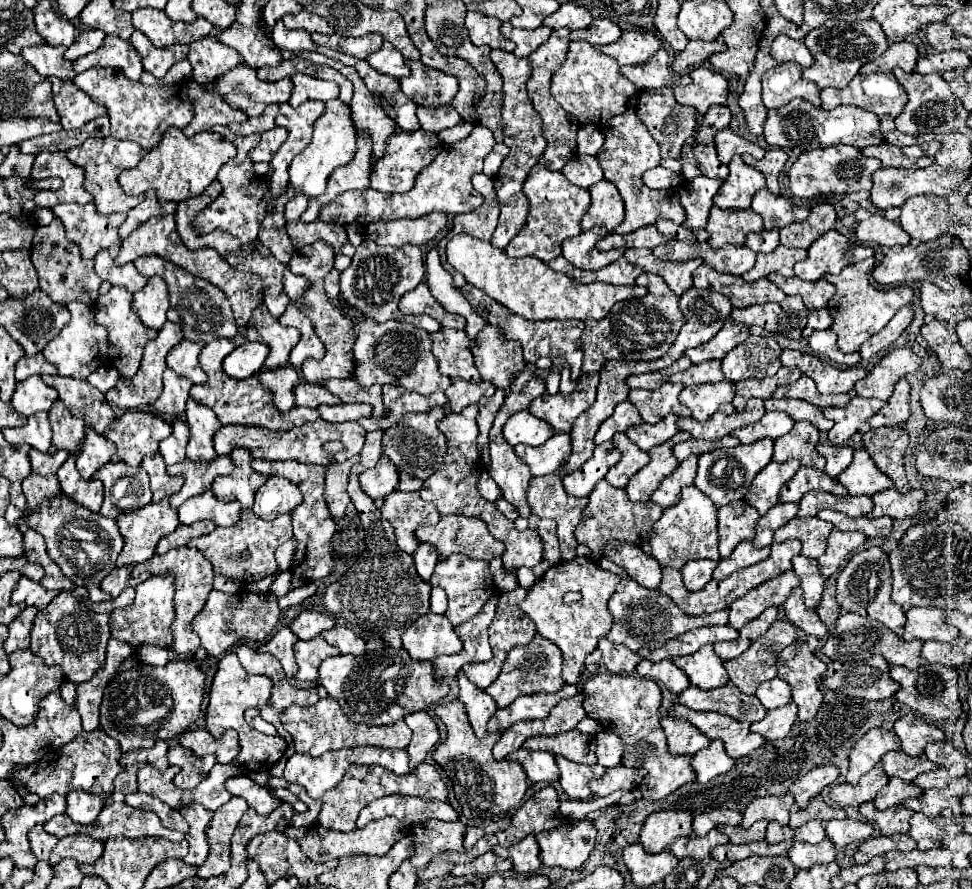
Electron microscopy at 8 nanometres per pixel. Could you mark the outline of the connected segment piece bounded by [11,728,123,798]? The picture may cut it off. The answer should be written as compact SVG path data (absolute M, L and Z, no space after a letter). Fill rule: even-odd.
M99 728L95 732L81 732L73 742L61 746L61 750L41 758L41 762L15 770L11 778L17 778L29 792L35 792L39 798L45 798L53 792L67 796L69 792L81 790L91 794L111 794L115 776L123 772L123 766L119 764L121 754L123 752L119 742Z

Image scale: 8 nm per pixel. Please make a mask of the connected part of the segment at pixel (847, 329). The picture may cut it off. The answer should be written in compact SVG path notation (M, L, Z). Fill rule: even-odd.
M867 258L863 262L845 266L841 270L841 274L837 274L837 276L833 276L833 274L823 276L837 288L837 292L829 300L827 308L829 308L829 314L833 314L831 328L837 332L839 346L843 352L857 352L861 348L861 344L867 338L871 338L873 334L877 334L897 314L897 310L901 306L911 304L911 300L913 300L913 290L909 286L897 286L895 290L873 288L869 282L869 272L873 270L873 262L875 262L875 258Z

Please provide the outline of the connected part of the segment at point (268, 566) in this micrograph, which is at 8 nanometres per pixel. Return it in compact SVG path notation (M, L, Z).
M251 508L241 510L241 518L235 526L229 528L215 528L213 532L193 538L187 546L195 546L213 566L215 574L223 574L227 578L239 582L257 582L265 576L277 574L277 560L275 550L293 536L291 532L291 516L279 514L275 520L261 520L253 514Z

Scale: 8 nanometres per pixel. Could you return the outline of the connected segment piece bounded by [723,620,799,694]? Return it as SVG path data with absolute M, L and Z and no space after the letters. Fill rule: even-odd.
M777 620L761 638L757 638L741 656L725 660L729 680L743 694L755 694L761 682L777 676L777 656L799 638L797 628L787 620Z

